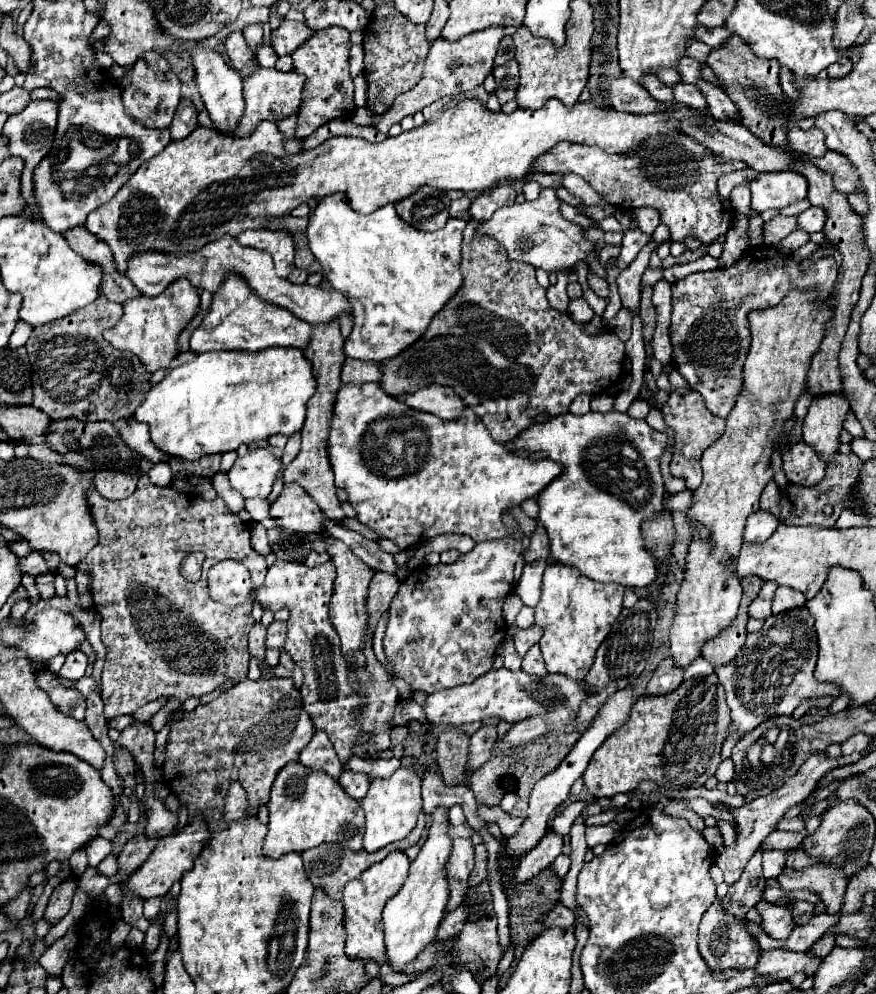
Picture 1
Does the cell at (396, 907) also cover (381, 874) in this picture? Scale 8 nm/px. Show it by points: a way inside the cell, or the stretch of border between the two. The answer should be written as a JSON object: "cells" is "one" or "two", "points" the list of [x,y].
{"cells":"two","points":[[388,962],[384,943],[383,908],[401,890],[403,882],[407,879],[412,862]]}

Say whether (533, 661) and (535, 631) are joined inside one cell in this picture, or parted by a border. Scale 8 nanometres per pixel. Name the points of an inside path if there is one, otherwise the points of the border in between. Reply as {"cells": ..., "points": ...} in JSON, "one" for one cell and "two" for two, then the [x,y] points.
{"cells":"two","points":[[523,658],[535,644],[538,644]]}

